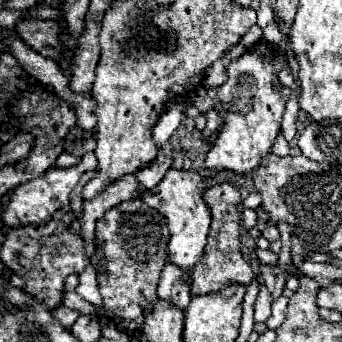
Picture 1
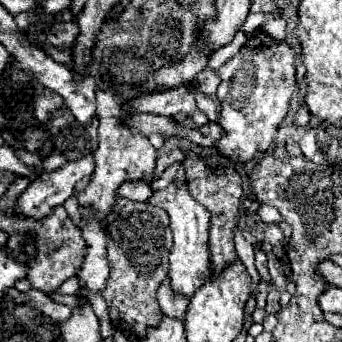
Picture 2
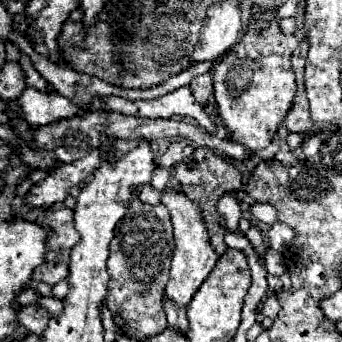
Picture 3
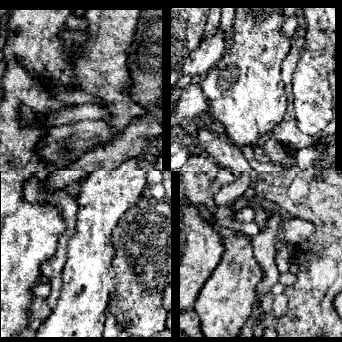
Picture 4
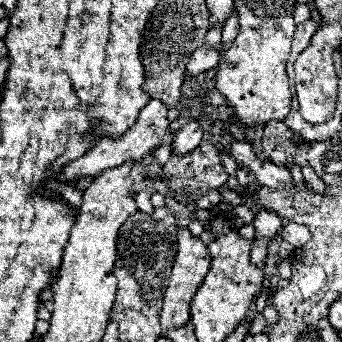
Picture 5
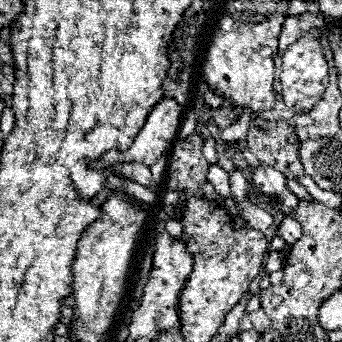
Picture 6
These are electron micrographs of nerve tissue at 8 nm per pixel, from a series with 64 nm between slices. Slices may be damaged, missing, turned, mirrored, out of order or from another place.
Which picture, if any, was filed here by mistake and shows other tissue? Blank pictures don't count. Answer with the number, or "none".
none

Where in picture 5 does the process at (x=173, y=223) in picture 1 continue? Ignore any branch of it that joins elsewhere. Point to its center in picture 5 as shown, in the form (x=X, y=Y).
(x=190, y=269)

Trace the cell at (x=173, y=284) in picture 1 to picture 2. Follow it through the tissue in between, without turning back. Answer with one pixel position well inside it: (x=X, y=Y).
(x=173, y=305)

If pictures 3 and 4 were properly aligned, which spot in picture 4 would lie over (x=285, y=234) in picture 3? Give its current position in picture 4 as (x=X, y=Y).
(x=293, y=228)

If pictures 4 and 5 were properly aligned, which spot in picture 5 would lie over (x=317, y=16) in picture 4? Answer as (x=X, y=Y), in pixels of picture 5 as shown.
(x=324, y=8)

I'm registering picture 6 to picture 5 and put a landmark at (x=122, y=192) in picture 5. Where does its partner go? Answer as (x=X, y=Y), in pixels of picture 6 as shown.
(x=142, y=196)

